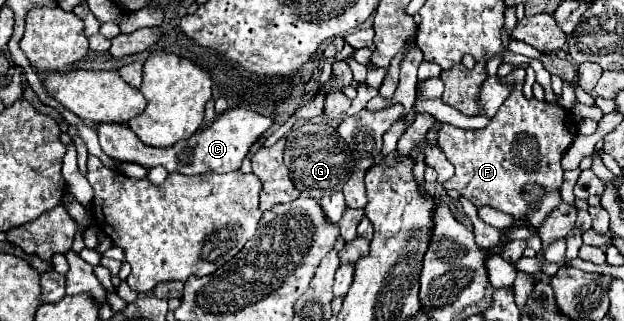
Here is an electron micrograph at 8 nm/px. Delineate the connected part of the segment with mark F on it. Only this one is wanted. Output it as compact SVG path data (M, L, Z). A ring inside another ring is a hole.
M523 68L513 70L501 80L505 84L513 84L513 92L487 128L461 130L453 128L451 124L441 124L439 146L443 148L447 160L455 166L453 178L445 182L443 188L457 190L463 198L471 200L475 208L491 206L499 212L511 214L513 218L527 216L533 226L539 226L541 220L545 220L545 216L561 202L561 158L575 136L573 114L559 104L527 100L521 92L521 86L525 82ZM531 182L541 184L547 190L547 196L539 202L537 210L529 210L529 204L525 204L523 200L523 186Z

